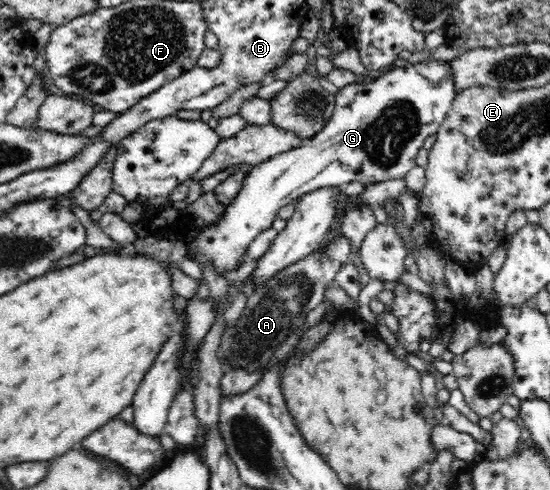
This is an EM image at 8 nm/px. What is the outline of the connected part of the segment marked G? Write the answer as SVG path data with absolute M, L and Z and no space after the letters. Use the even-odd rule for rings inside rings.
M431 59L396 67L370 82L351 83L339 89L334 96L335 108L324 130L318 132L312 140L305 140L300 147L274 154L268 161L252 166L243 181L243 187L233 203L227 206L224 216L211 227L198 228L198 240L187 244L191 257L201 262L211 260L218 273L230 272L243 264L240 258L257 235L272 226L278 208L294 204L303 194L354 181L366 185L382 180L405 179L407 173L417 166L416 158L424 141L431 135L437 135L443 126L457 94L450 65L446 61Z

